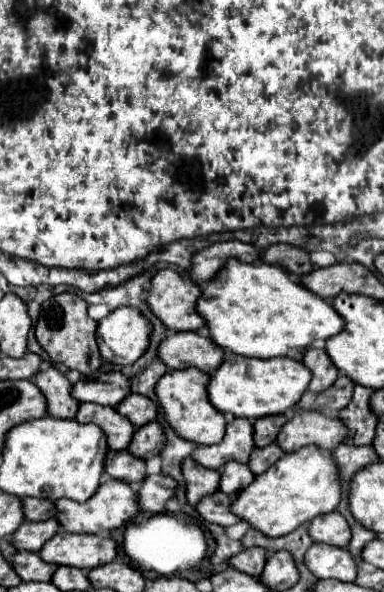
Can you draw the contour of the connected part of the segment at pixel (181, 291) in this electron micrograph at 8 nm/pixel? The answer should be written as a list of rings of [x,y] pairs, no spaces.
[[[162,269],[152,279],[148,305],[172,331],[202,331],[206,319],[196,311],[202,289],[174,269]]]

